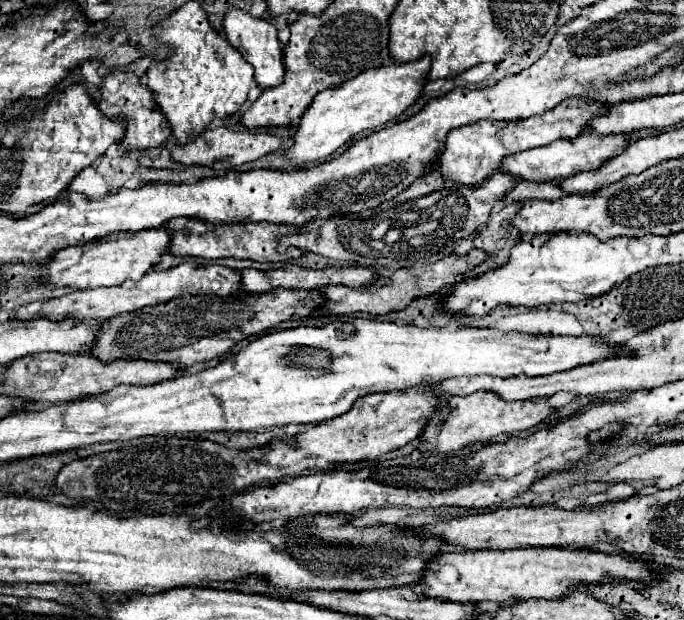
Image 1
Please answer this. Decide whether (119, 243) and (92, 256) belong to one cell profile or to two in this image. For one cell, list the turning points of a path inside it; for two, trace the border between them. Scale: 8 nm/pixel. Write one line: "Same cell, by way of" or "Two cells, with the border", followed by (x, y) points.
Same cell, by way of (107, 250)

